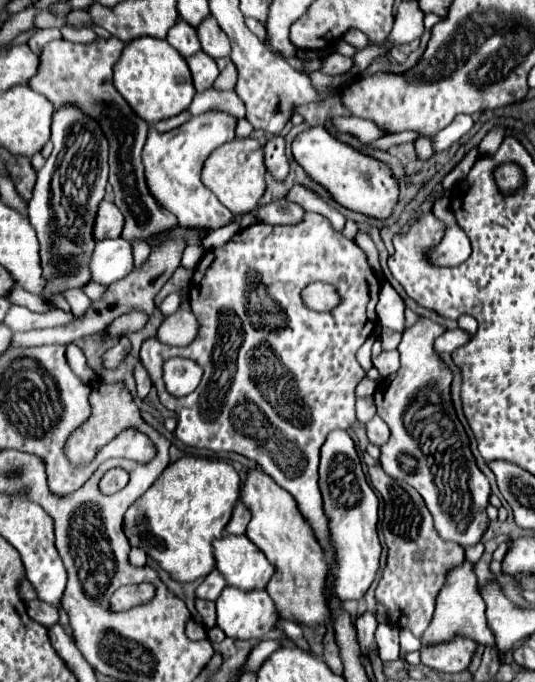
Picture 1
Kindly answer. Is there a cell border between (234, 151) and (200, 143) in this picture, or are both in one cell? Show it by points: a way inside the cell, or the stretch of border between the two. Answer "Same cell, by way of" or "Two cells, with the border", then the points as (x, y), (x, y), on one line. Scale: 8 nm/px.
Two cells, with the border (235, 218), (233, 213), (228, 211), (218, 201), (214, 193), (202, 183), (200, 173), (205, 160), (215, 150), (218, 150), (218, 147), (236, 138)

